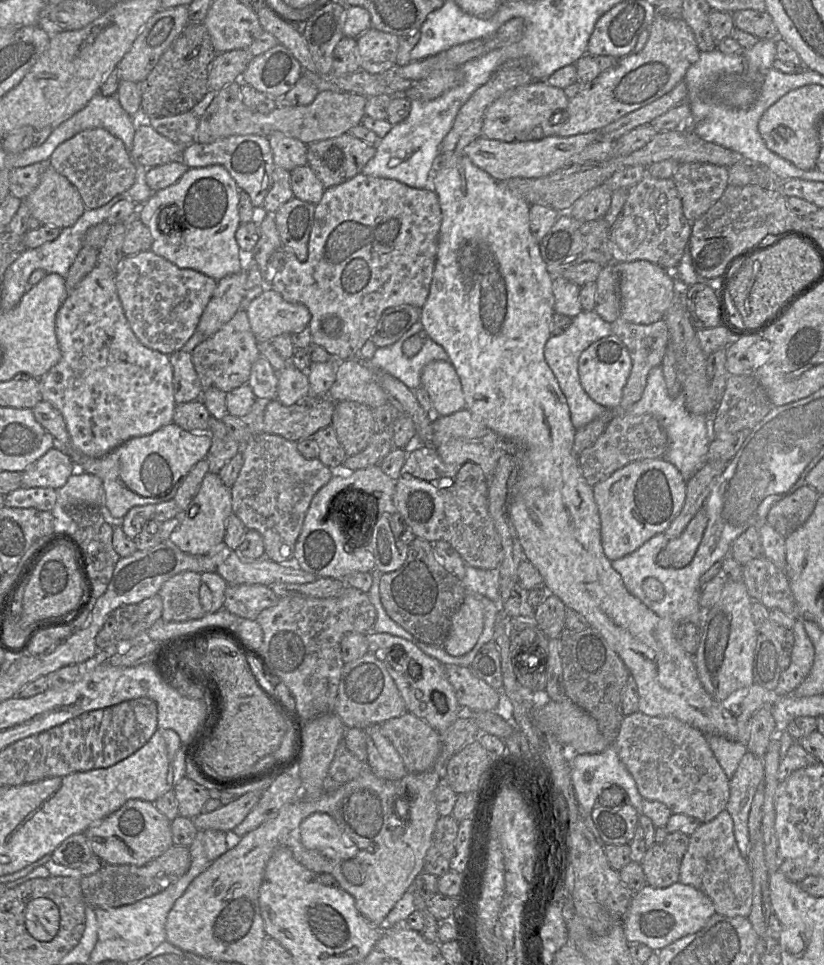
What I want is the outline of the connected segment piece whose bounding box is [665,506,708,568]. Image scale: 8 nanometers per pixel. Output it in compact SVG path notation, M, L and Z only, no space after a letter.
M703 506L688 523L682 534L668 541L665 549L672 567L683 568L693 560L707 523L708 515Z

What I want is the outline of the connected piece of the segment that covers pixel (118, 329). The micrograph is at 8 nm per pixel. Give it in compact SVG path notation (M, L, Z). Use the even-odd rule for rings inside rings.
M96 266L78 285L69 292L56 316L56 337L61 351L61 358L56 365L38 378L42 400L51 403L62 414L71 439L72 446L90 457L101 457L133 437L153 433L162 426L173 422L176 406L173 387L173 368L169 355L144 346L132 331L125 316L115 284L115 273L104 266Z

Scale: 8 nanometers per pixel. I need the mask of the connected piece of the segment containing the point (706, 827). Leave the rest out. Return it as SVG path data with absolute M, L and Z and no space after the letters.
M727 810L702 823L690 835L686 853L681 859L679 882L704 893L717 914L728 917L748 917L753 898L752 871L738 849L733 833L733 821Z

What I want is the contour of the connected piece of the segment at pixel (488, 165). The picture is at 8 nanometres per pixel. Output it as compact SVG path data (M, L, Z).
M597 131L569 137L549 136L541 140L504 142L480 136L464 149L472 163L496 181L511 178L539 178L572 164L572 157L597 141Z

